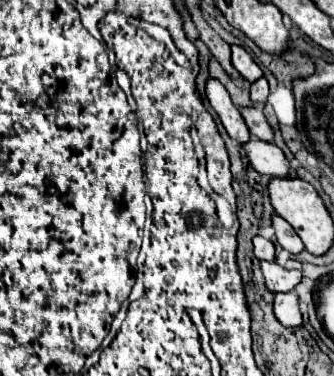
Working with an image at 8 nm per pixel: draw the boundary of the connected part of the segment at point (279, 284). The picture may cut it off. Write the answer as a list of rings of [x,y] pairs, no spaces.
[[[261,261],[261,271],[265,275],[265,285],[271,293],[279,293],[279,291],[291,291],[299,285],[301,281],[301,273],[299,271],[287,271],[283,267],[279,267],[277,263],[269,263],[269,261]]]

